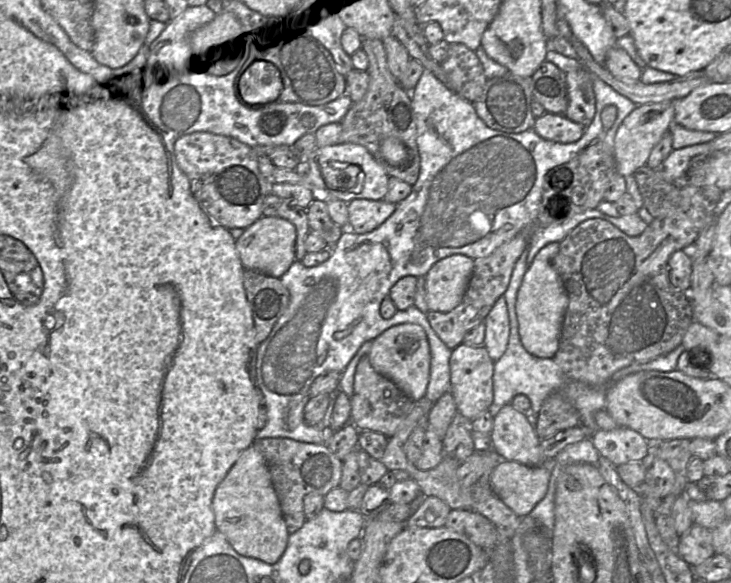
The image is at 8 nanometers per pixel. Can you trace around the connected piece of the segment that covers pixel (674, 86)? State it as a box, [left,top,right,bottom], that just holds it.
[569,35,712,106]

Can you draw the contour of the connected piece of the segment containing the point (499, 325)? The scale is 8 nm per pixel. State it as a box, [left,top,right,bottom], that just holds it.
[484,296,510,362]

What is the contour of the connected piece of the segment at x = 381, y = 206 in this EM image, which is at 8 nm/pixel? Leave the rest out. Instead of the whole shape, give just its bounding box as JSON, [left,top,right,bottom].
[348,199,397,233]

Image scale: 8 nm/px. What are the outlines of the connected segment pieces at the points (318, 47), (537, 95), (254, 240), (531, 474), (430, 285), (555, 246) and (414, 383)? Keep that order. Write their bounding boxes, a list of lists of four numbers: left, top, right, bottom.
[[236,27,346,106],[530,61,568,115],[236,216,296,278],[492,461,552,516],[425,254,474,312],[516,243,568,358],[368,324,430,401]]

